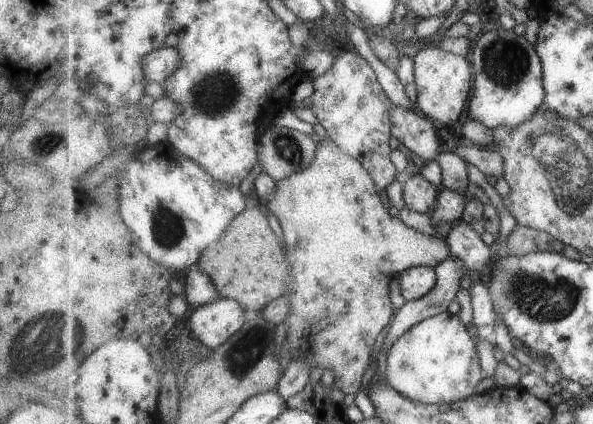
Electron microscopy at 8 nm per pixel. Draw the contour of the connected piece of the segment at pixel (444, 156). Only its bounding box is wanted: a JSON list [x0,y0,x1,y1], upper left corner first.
[437,148,472,194]

